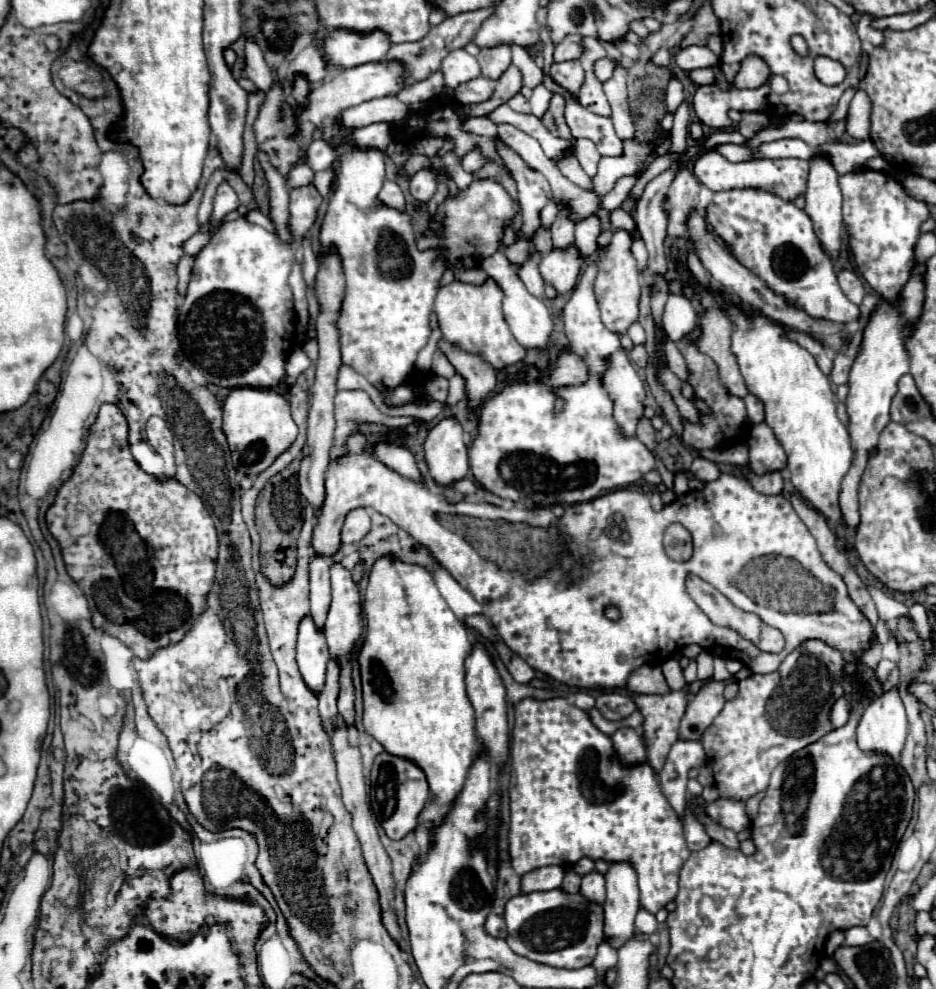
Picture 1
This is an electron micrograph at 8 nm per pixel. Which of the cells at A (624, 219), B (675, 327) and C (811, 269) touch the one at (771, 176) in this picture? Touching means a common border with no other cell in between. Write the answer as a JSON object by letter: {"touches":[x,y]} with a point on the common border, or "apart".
{"A":"apart","B":"apart","C":{"touches":[759,189]}}

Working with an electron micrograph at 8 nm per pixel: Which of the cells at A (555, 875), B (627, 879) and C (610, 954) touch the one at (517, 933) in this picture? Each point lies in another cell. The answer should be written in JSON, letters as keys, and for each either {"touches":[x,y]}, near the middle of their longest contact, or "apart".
{"A":{"touches":[541,890]},"B":{"touches":[602,922]},"C":{"touches":[596,951]}}

